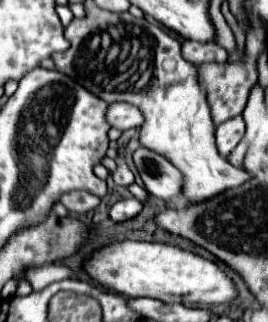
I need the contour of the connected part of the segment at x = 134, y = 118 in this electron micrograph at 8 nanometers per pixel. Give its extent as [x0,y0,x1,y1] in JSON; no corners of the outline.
[105,103,141,131]

